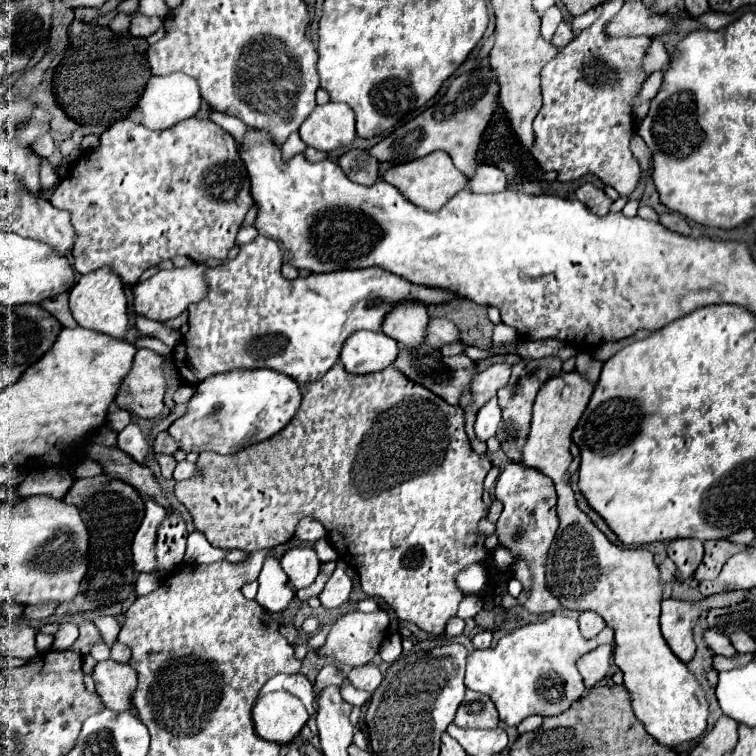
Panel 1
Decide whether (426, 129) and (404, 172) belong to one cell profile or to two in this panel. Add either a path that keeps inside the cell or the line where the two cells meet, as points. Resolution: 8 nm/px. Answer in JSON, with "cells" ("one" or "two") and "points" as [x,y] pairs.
{"cells":"two","points":[[391,164],[419,159],[440,150],[448,153],[454,165],[466,177],[470,177]]}

